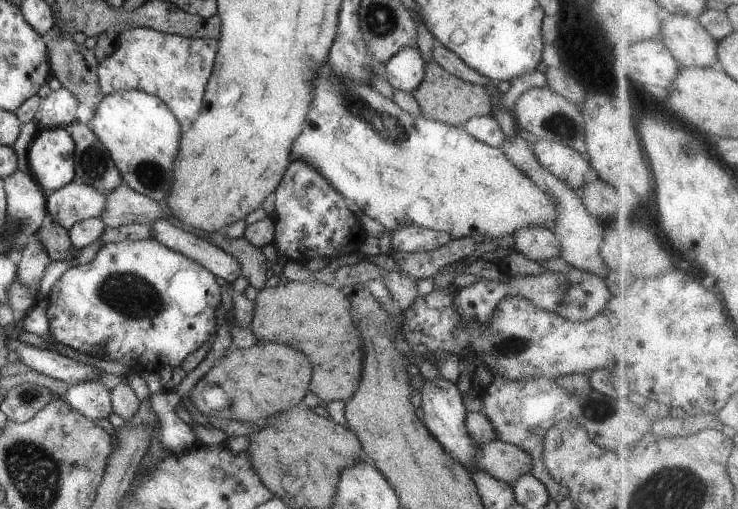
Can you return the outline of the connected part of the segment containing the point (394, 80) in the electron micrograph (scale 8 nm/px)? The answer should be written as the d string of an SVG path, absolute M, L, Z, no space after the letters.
M417 45L398 50L380 68L390 85L392 85L392 88L412 92L422 84L425 66L426 62Z

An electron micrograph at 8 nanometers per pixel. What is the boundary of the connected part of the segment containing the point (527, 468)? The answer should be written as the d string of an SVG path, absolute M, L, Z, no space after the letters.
M495 440L478 445L476 468L488 472L490 476L512 484L520 476L532 474L532 458L513 444Z

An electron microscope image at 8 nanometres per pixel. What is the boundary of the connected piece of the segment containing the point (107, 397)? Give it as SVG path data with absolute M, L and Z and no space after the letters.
M87 381L70 385L63 400L79 414L92 421L108 418L111 408L111 392L101 382Z

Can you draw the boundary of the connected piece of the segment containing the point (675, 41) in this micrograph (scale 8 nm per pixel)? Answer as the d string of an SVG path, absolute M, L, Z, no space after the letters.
M666 13L665 30L662 40L673 50L684 67L722 69L720 52L718 52L721 42L714 38L714 35L710 34L705 26L702 26L700 18Z

